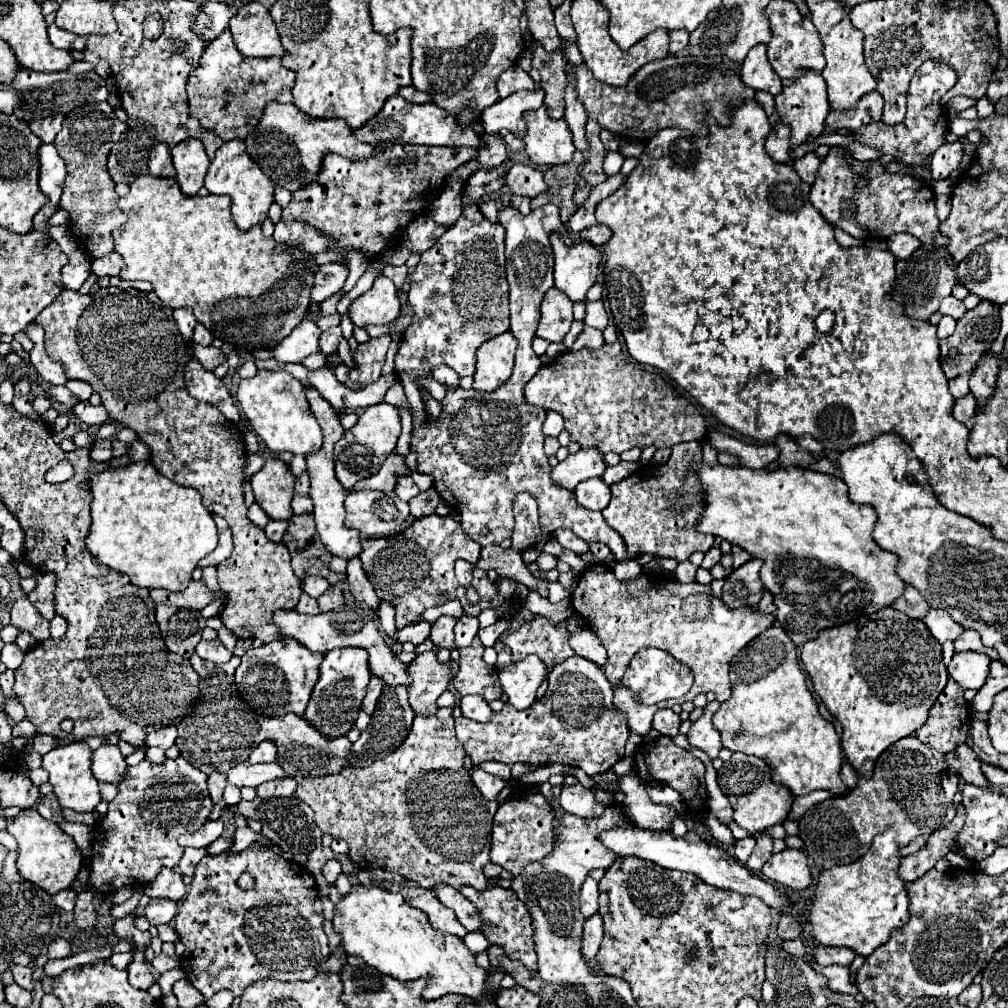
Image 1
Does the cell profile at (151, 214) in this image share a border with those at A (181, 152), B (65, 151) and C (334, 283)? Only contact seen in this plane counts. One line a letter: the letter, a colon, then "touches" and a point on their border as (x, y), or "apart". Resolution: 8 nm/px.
A: touches (181, 189)
B: touches (119, 225)
C: touches (312, 284)

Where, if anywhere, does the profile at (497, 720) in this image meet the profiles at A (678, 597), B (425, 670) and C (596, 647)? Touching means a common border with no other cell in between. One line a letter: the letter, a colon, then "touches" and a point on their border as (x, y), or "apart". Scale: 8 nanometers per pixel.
A: touches (612, 698)
B: apart
C: touches (589, 660)

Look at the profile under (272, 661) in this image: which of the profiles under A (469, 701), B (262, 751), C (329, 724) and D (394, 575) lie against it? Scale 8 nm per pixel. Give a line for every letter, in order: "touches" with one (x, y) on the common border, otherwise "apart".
A: apart
B: apart
C: touches (314, 684)
D: apart

